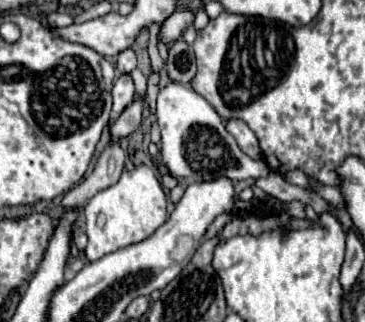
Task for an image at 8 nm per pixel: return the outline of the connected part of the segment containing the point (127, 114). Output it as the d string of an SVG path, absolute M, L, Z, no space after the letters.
M136 98L132 102L132 106L128 106L120 114L120 118L112 124L112 128L110 128L112 130L112 140L122 140L124 136L132 134L138 128L140 118L142 118L142 98Z

